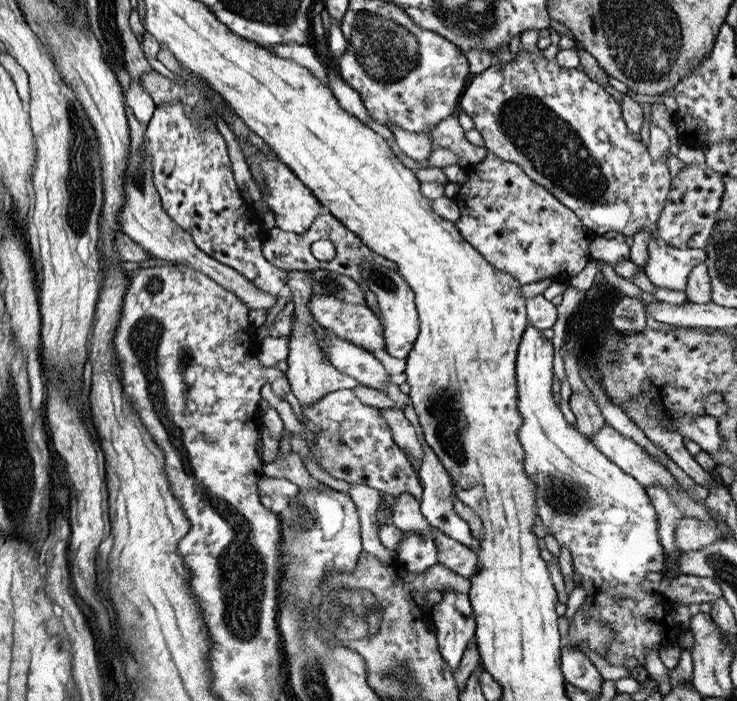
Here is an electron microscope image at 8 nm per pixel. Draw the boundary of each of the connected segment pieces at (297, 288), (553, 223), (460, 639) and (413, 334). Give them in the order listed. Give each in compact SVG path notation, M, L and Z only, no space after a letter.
M291 270L285 290L293 292L291 296L293 296L293 304L295 304L295 324L293 324L293 332L289 336L289 356L285 358L289 368L285 370L285 376L289 380L293 396L299 400L301 408L303 408L303 404L309 404L309 402L315 402L315 400L327 396L329 392L343 392L343 390L353 390L357 386L363 386L359 380L335 370L331 366L329 358L325 356L325 352L321 350L319 338L315 334L315 324L317 322L315 322L315 318L313 318L313 314L309 310L309 302L311 302L311 296L313 296L311 272Z
M487 152L481 164L467 168L467 176L469 180L455 198L461 214L455 226L491 266L513 274L521 284L545 278L569 284L583 270L591 252L589 242L595 242L597 234L571 208L559 204L549 190L535 184L521 166Z
M443 592L443 600L433 606L433 628L441 656L453 668L461 666L463 652L471 638L475 638L475 618L469 604L469 596L459 592Z
M365 266L363 270L365 286L375 294L377 308L379 308L379 320L383 326L383 340L385 340L385 352L391 358L407 358L411 352L417 336L419 336L419 314L415 308L415 294L407 286L407 282L401 278L397 270L389 270L383 266Z

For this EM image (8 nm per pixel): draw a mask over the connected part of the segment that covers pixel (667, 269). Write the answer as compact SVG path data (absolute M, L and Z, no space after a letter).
M651 238L647 246L645 274L653 286L669 290L685 290L689 272L707 258L705 250L679 250L661 240Z

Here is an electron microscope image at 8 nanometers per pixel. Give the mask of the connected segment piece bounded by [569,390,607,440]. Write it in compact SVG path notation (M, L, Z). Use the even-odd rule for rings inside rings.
M573 390L569 398L569 408L575 414L575 426L579 426L581 432L585 432L591 440L591 436L601 430L607 422L603 420L599 408L595 406L595 398L589 390Z

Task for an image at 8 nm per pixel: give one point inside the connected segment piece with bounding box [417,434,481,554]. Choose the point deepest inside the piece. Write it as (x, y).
(436, 506)

